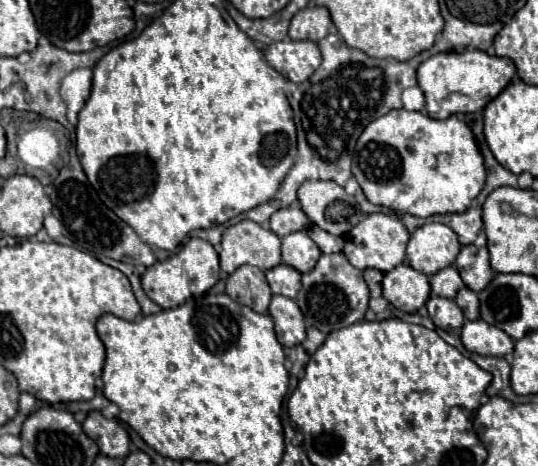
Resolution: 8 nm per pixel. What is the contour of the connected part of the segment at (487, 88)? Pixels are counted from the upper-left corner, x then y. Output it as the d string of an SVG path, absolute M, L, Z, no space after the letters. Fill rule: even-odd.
M481 50L441 52L427 58L417 68L417 84L425 94L425 114L443 120L451 114L469 114L485 108L515 76L515 66L509 58L489 56Z

